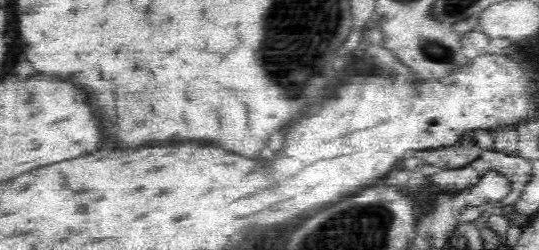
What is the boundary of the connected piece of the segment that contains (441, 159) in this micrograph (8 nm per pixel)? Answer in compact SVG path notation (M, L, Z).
M467 138L463 144L449 146L448 149L421 150L421 154L415 154L415 158L421 158L437 168L463 168L483 154L484 151L471 138Z

